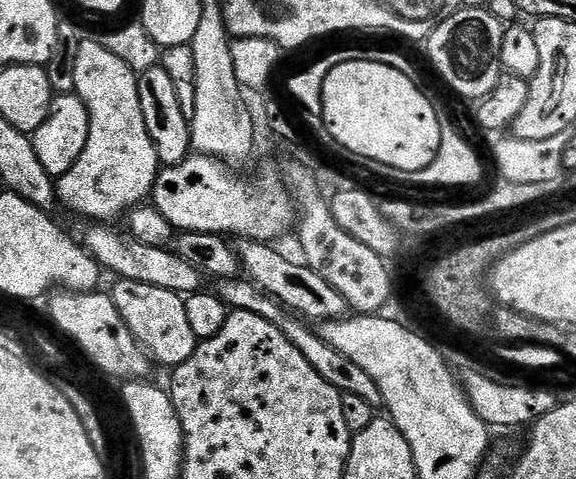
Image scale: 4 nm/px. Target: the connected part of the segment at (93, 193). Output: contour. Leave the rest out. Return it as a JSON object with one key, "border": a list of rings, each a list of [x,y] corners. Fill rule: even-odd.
{"border":[[[86,38],[79,45],[79,57],[75,64],[75,93],[87,105],[89,132],[87,145],[66,175],[56,180],[57,197],[60,206],[70,207],[77,215],[97,225],[109,225],[134,207],[140,207],[152,196],[153,186],[159,174],[159,160],[151,133],[147,133],[147,121],[143,121],[143,105],[139,105],[138,72],[132,71],[126,63],[119,61],[111,49],[103,49],[96,38]]]}

